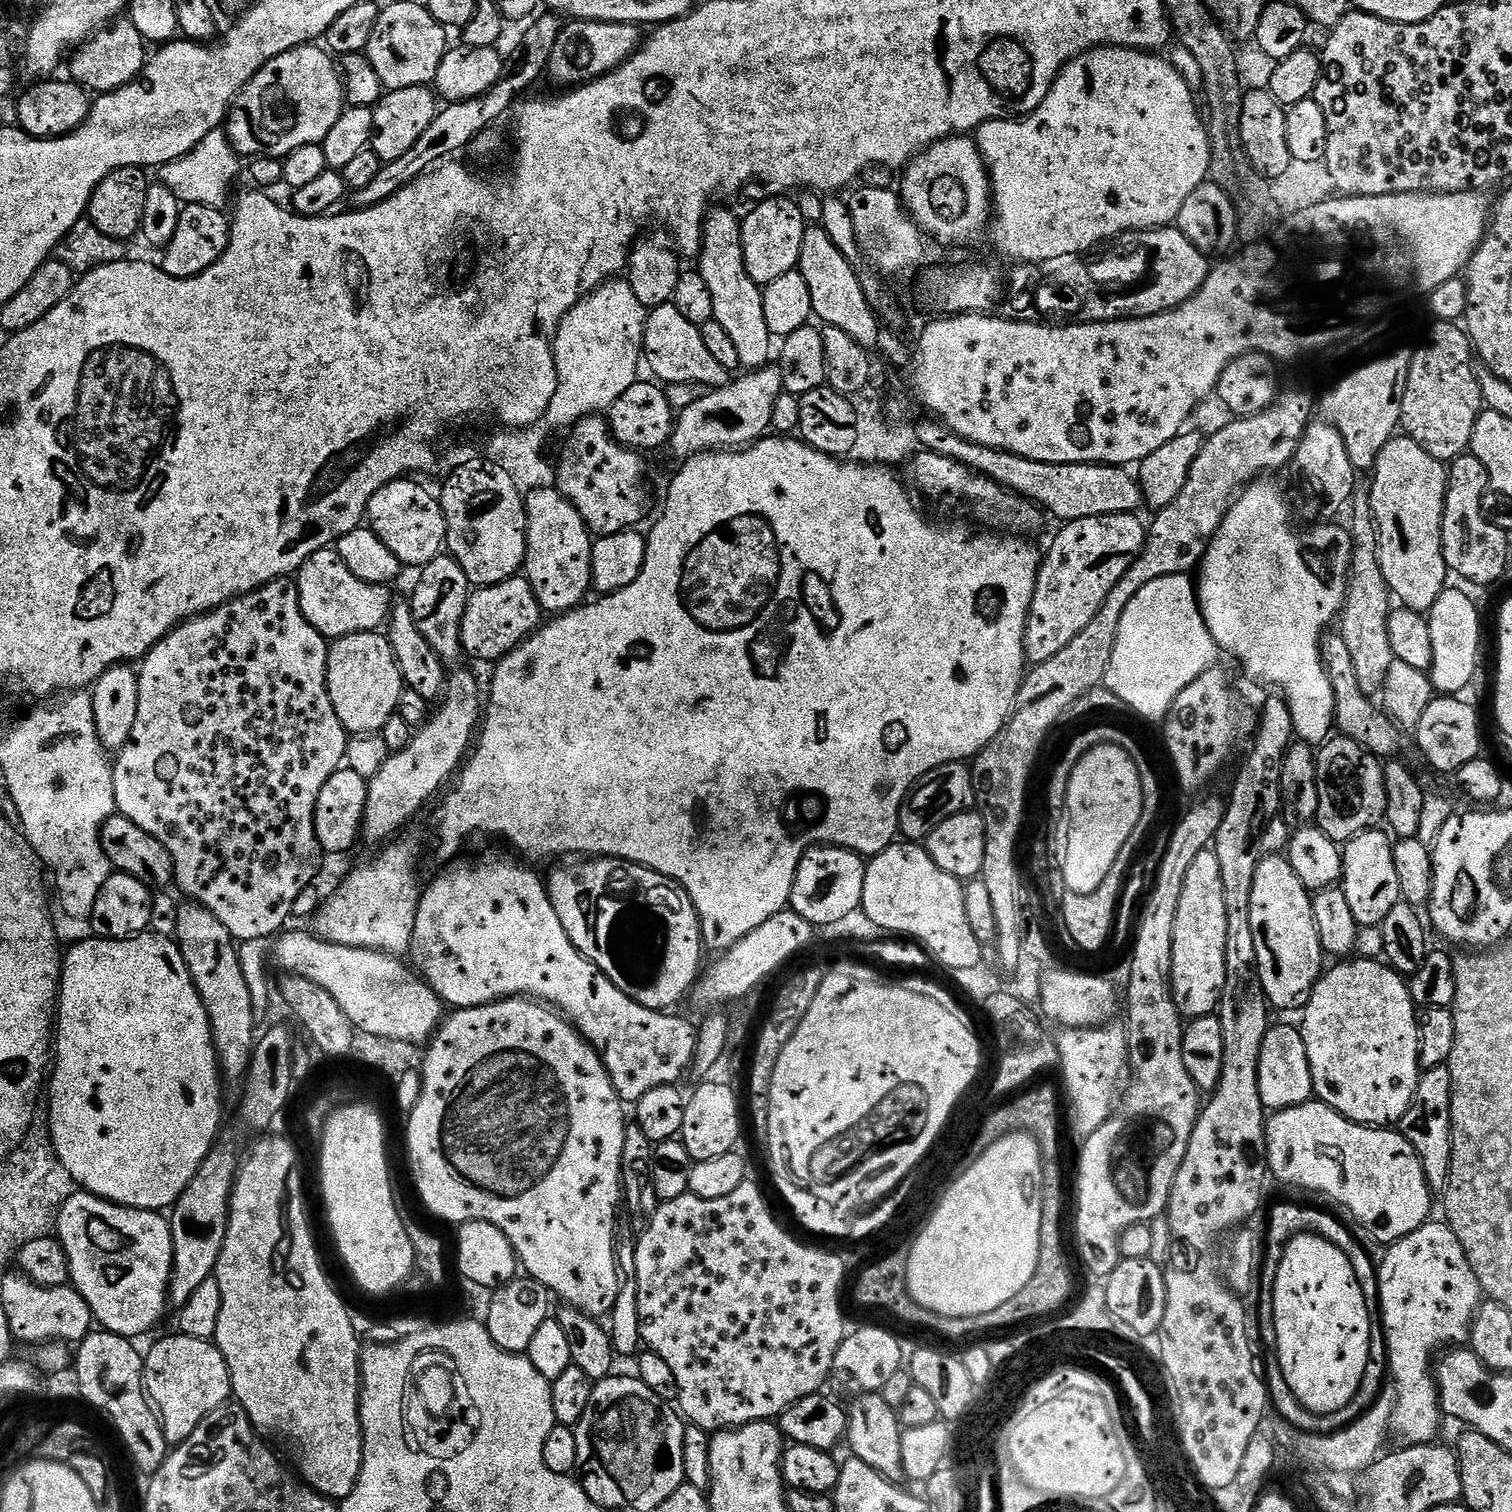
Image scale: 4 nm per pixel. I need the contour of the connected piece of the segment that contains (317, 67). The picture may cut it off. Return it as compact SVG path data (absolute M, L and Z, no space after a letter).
M315 43L304 44L274 58L269 64L262 66L262 70L258 70L255 78L232 101L232 107L226 117L226 131L228 141L241 157L283 158L298 150L298 146L323 145L326 134L330 134L334 122L338 122L338 118L343 114L346 101L342 73L333 53L323 47L316 47L320 46Z

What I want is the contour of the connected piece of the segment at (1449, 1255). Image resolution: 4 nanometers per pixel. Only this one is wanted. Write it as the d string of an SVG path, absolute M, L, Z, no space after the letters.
M1429 1222L1422 1225L1418 1230L1414 1230L1414 1234L1406 1234L1406 1238L1397 1240L1387 1245L1386 1252L1388 1257L1378 1264L1378 1275L1380 1277L1380 1298L1378 1301L1378 1311L1382 1314L1384 1319L1384 1333L1386 1334L1386 1342L1388 1343L1388 1371L1391 1379L1396 1379L1394 1382L1394 1389L1396 1391L1396 1405L1393 1408L1393 1417L1390 1418L1388 1431L1391 1439L1397 1440L1397 1445L1407 1446L1410 1444L1430 1444L1437 1439L1436 1436L1440 1432L1440 1420L1442 1421L1442 1409L1440 1406L1440 1390L1436 1387L1434 1379L1434 1355L1432 1351L1435 1348L1439 1350L1447 1349L1449 1346L1464 1346L1468 1344L1468 1334L1472 1327L1472 1320L1476 1317L1476 1309L1482 1303L1482 1293L1480 1290L1480 1283L1474 1274L1474 1270L1470 1266L1470 1262L1466 1258L1466 1250L1462 1250L1462 1242L1458 1242L1458 1238L1454 1234L1454 1230L1449 1228L1447 1223Z

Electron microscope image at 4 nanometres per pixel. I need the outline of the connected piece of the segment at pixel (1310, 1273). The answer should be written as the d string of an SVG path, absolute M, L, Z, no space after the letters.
M1315 1231L1294 1236L1284 1247L1278 1278L1274 1278L1274 1353L1294 1397L1308 1411L1328 1415L1340 1411L1358 1394L1370 1358L1370 1301L1362 1294L1350 1258L1323 1234Z

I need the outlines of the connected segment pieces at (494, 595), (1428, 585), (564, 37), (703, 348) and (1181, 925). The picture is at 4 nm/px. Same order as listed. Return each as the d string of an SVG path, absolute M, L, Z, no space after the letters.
M517 574L496 585L477 587L469 595L466 614L460 627L460 642L465 653L480 660L499 662L525 638L532 635L542 623L542 609L530 582Z
M1400 434L1378 454L1371 476L1376 544L1380 548L1380 565L1388 589L1403 607L1427 614L1431 612L1434 602L1438 602L1450 579L1442 546L1448 468L1426 454L1418 442Z
M572 20L560 29L553 53L550 54L547 75L564 86L579 86L612 72L631 58L642 43L641 29L634 24L615 24L601 20Z
M669 302L651 309L645 326L643 359L646 368L653 372L657 381L665 385L674 382L705 384L709 390L722 388L729 383L730 373L710 355L710 349L702 342L700 325L686 322L676 305Z
M1205 850L1186 870L1182 898L1174 914L1174 954L1172 955L1172 997L1181 1017L1211 1016L1220 1003L1220 991L1226 982L1226 897L1222 894L1222 874L1215 851Z

